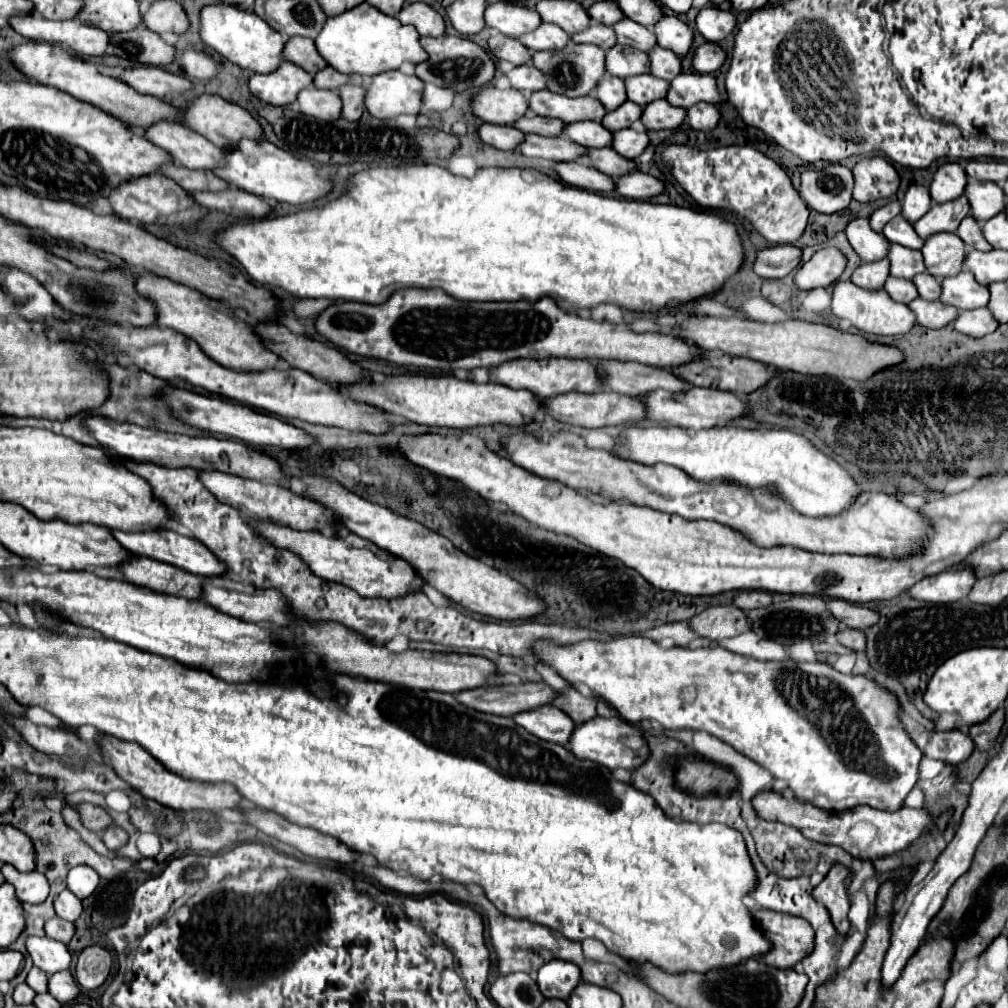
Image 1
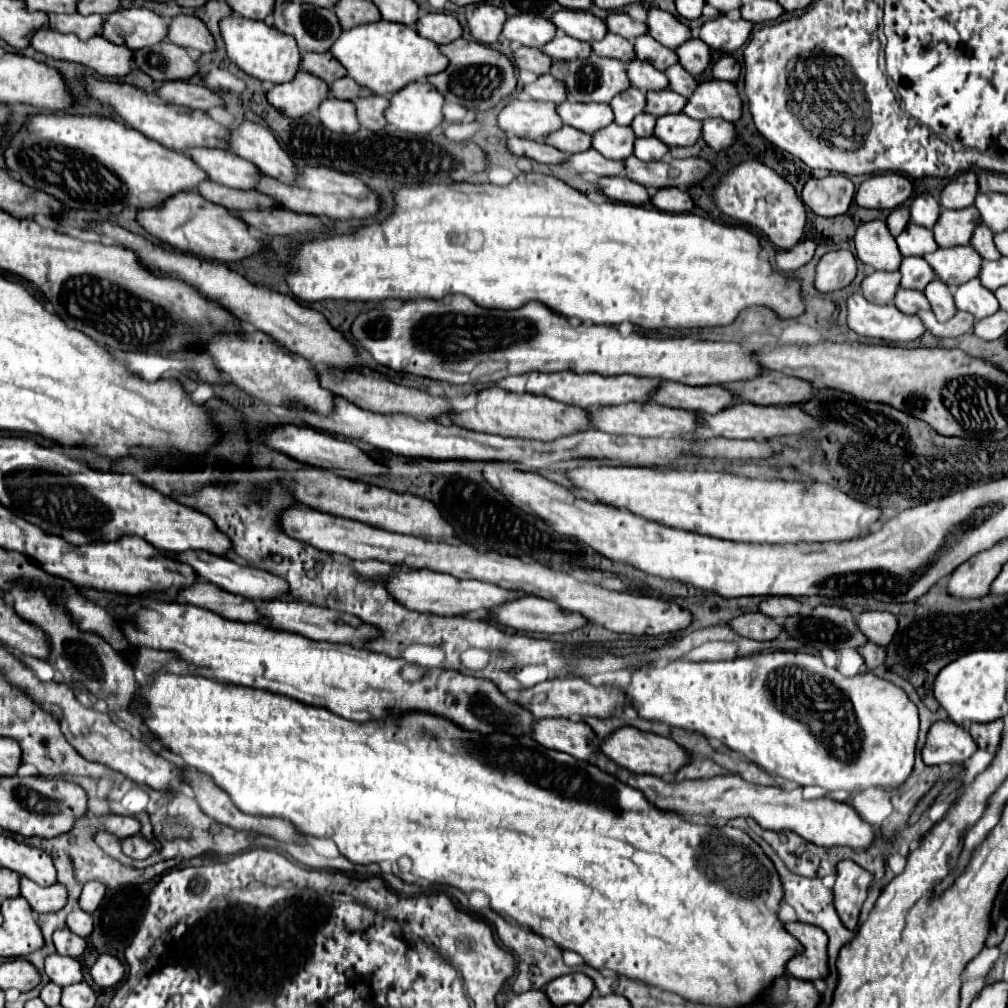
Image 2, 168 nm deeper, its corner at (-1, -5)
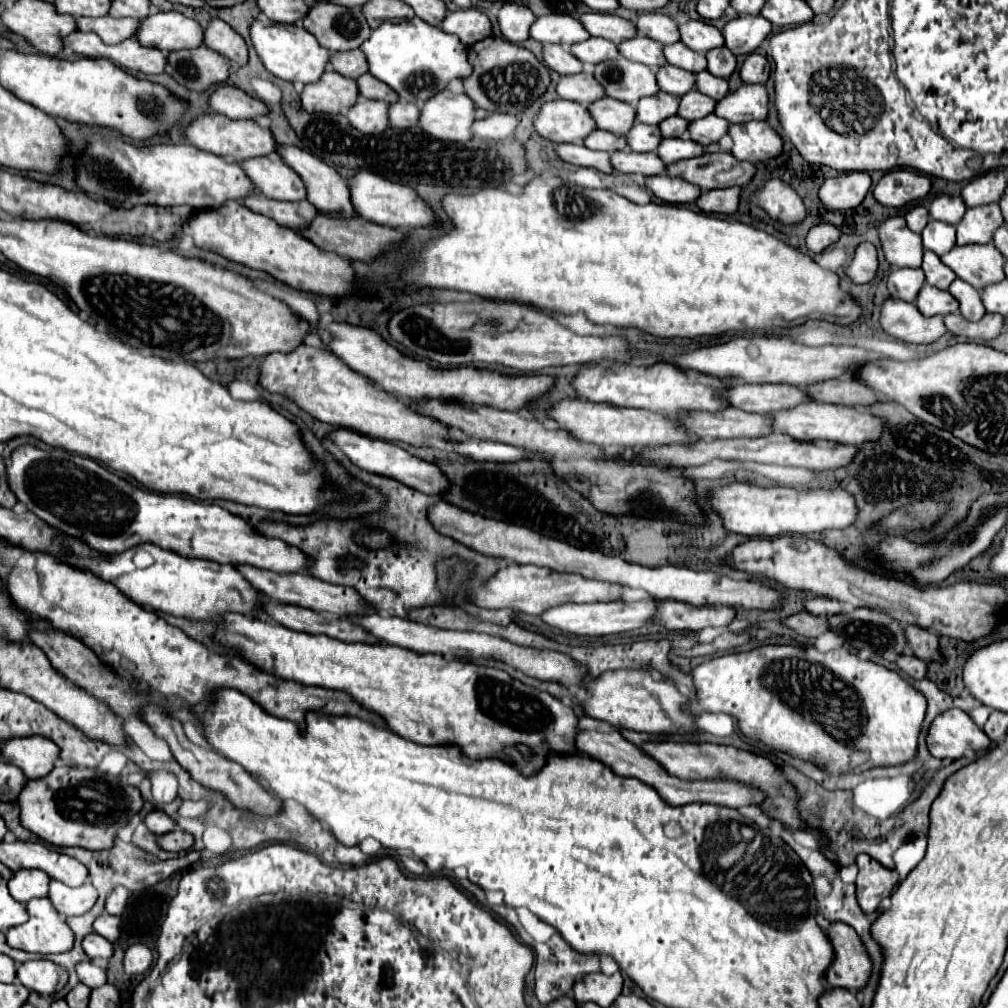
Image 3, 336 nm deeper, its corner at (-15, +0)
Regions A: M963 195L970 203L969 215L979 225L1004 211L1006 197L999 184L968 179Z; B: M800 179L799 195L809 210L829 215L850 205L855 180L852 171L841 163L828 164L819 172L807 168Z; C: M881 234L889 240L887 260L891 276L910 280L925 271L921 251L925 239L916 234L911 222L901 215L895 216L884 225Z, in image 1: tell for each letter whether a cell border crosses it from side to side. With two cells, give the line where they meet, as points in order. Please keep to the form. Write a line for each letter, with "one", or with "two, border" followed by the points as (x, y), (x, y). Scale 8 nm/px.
A: one
B: one
C: two, border (889, 243), (895, 242), (920, 250)

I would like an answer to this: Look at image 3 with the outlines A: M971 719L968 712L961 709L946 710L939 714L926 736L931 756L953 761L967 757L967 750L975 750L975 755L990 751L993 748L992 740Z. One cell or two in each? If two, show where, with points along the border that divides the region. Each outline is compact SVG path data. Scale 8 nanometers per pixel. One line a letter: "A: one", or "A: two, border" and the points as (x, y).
A: one

